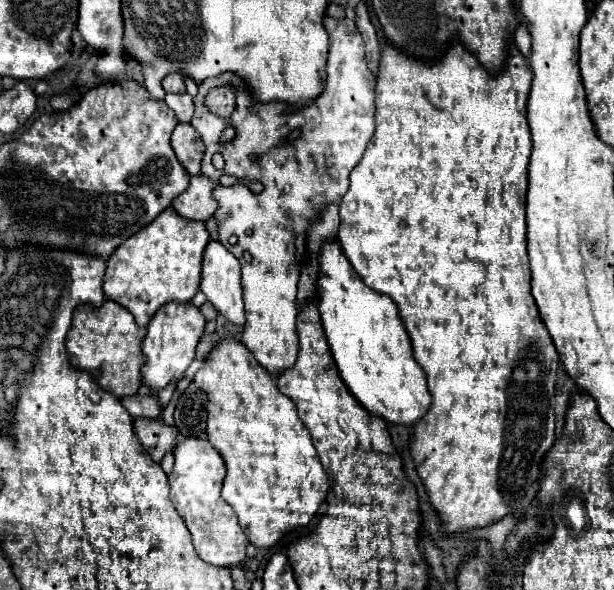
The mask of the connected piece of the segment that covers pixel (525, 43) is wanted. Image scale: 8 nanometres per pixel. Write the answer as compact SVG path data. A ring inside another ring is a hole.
M522 23L518 26L514 34L514 43L523 55L531 53L531 35L527 29L527 24Z

